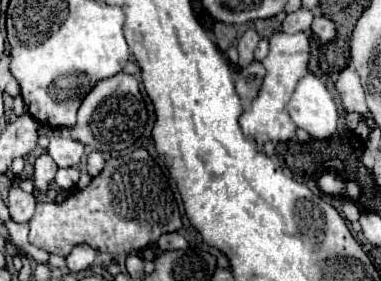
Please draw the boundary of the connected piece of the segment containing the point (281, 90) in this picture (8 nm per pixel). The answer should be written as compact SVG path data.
M274 31L272 37L268 39L270 43L270 53L268 57L262 61L262 65L266 67L266 77L262 83L262 91L260 95L250 103L250 109L244 111L244 115L240 117L240 127L244 131L244 135L256 139L258 149L262 149L264 141L288 141L294 139L294 131L296 125L292 123L292 119L288 117L288 113L284 111L296 83L308 73L308 59L310 59L310 47L308 47L308 37L306 33L284 33L284 31Z

